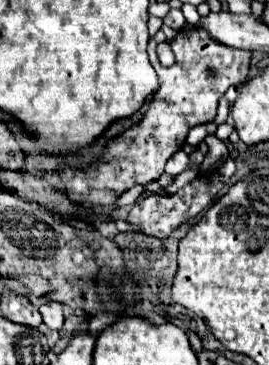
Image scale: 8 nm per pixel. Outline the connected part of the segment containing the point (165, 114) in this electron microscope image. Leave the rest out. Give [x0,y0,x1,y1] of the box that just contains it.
[61,29,251,207]

